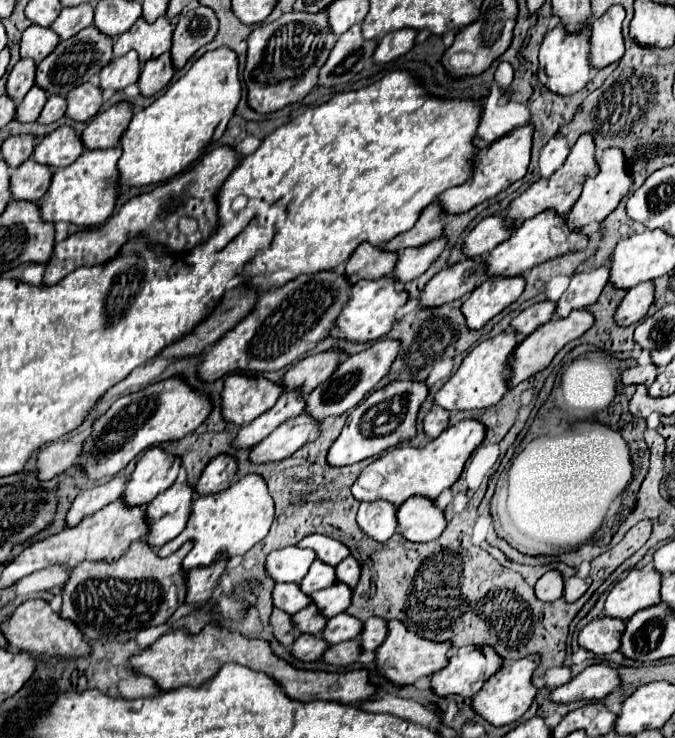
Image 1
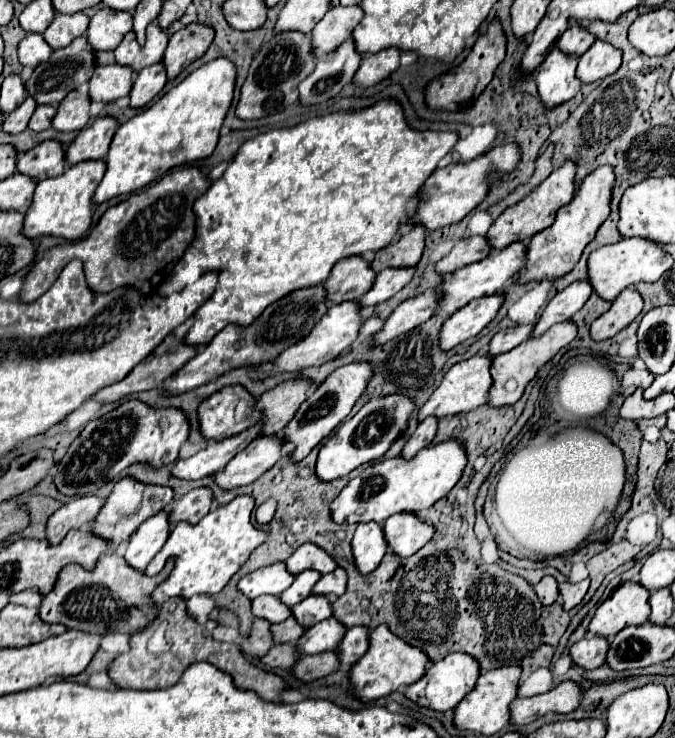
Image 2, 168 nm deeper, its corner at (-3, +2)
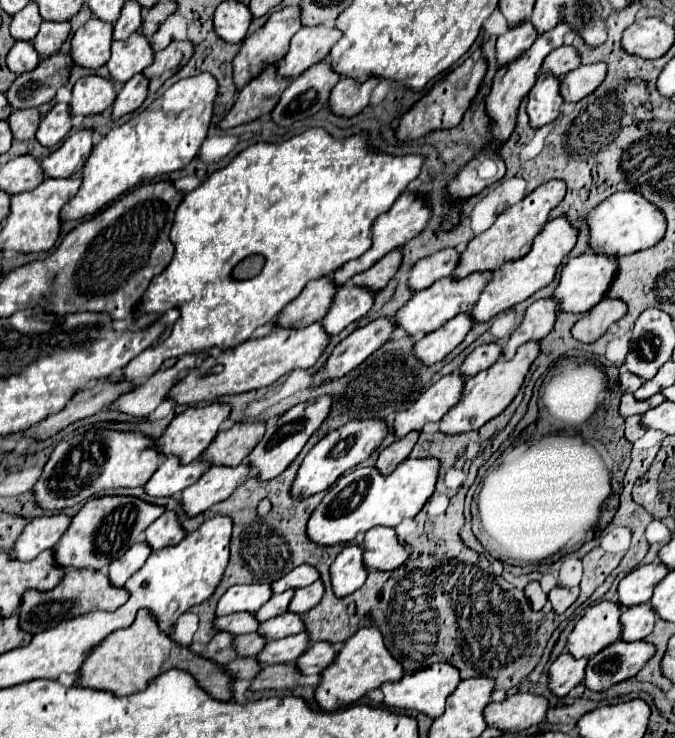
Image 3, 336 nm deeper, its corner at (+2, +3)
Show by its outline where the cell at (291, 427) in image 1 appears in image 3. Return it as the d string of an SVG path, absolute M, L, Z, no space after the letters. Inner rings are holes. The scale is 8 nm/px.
M241 463L237 467L213 467L203 477L183 489L181 493L181 507L187 517L197 517L199 513L205 513L211 505L227 499L239 483L249 479L251 467L247 463Z

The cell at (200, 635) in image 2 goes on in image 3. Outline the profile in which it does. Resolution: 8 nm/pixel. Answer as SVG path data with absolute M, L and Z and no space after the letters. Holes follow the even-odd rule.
M145 609L137 613L133 625L111 633L111 637L103 641L103 645L97 645L95 649L91 649L91 653L85 657L79 669L79 685L89 687L89 689L111 691L115 695L131 695L135 691L145 689L149 679L165 673L167 669L187 669L187 673L191 673L195 681L199 681L199 687L207 689L211 697L215 697L217 701L233 701L231 699L231 687L233 687L231 675L223 671L223 667L211 663L209 659L203 659L191 653L189 649L173 643L171 637L159 631L157 623Z

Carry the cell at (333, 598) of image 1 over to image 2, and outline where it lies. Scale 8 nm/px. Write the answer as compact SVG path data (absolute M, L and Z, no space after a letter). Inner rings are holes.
M310 594L304 602L292 606L292 616L296 616L296 620L306 628L314 626L316 622L332 616L332 602L320 594Z

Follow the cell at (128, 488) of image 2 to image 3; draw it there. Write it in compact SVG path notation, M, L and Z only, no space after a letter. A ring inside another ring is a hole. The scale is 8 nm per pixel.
M97 497L87 501L79 513L71 519L71 525L59 539L59 543L53 549L55 565L67 569L91 569L91 571L103 571L111 565L111 561L123 557L123 553L135 545L143 531L161 515L165 513L163 507L149 505L135 497ZM119 509L133 509L133 511L119 511Z

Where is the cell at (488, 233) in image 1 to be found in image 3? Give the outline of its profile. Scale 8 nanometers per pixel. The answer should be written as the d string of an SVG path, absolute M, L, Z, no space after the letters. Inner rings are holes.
M443 249L431 257L419 259L409 275L409 289L413 293L431 287L435 281L449 277L459 263L459 253L455 249Z

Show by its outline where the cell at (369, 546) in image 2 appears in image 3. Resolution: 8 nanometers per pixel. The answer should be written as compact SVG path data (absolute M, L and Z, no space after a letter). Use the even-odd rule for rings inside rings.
M359 545L345 547L331 563L329 573L335 597L347 597L355 593L367 579L367 569L363 565L363 549Z

